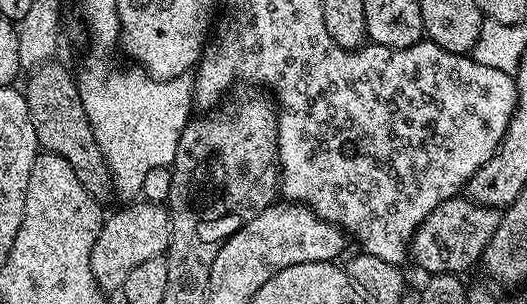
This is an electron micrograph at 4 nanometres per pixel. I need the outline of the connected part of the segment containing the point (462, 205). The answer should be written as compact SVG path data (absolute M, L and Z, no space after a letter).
M457 195L451 197L448 201L443 201L438 207L434 207L434 211L430 211L430 215L426 215L424 222L418 227L416 234L412 236L410 246L410 257L420 269L425 269L425 274L451 273L464 275L464 272L471 267L472 264L479 262L483 258L486 247L490 243L490 239L494 239L494 231L498 231L498 223L500 222L501 210L491 209L489 205L477 205L476 202L465 199L463 196Z

